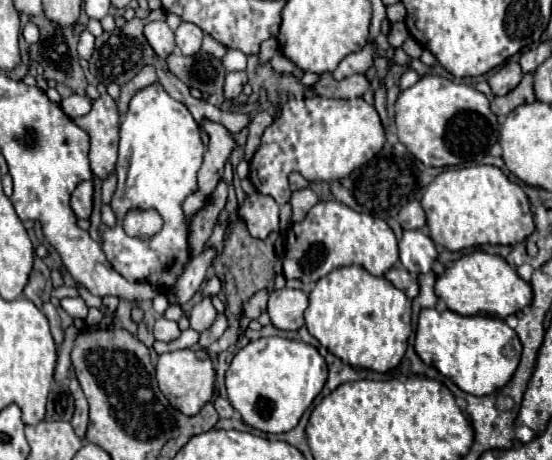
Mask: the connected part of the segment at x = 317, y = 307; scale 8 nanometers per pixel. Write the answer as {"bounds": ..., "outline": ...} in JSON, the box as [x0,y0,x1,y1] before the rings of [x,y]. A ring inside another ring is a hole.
{"bounds":[305,265,411,373],"outline":[[[345,265],[317,281],[309,293],[305,325],[343,363],[385,373],[395,369],[405,355],[411,333],[411,301],[385,277],[375,277],[359,265]]]}

